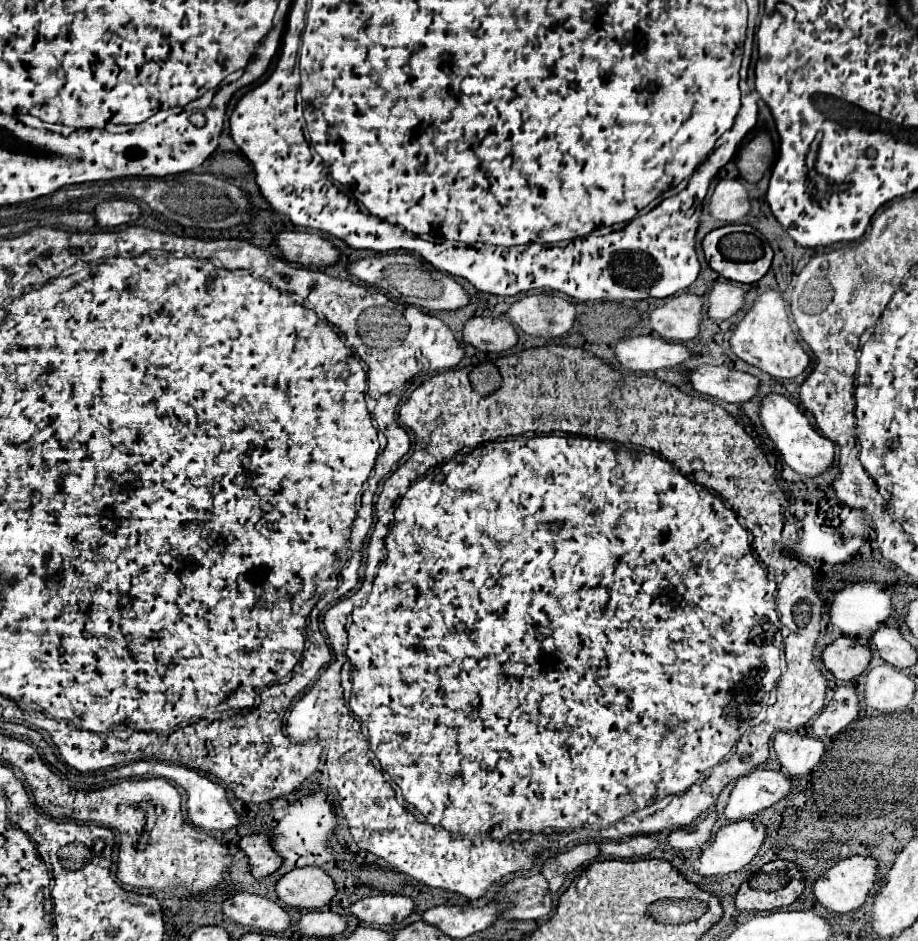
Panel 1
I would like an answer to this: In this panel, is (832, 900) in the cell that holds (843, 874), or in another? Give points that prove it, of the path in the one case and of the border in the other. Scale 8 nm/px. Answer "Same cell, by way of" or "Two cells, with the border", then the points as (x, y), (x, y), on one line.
Same cell, by way of (840, 886)

